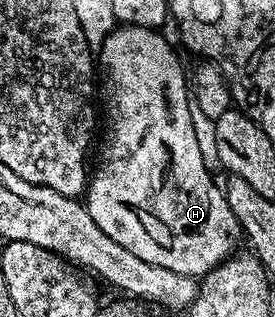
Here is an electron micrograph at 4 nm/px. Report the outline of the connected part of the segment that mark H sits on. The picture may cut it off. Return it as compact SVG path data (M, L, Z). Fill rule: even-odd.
M120 25L102 43L101 90L102 93L103 90L107 93L107 99L103 102L104 108L107 109L107 135L103 138L103 155L100 156L95 170L93 166L93 173L87 183L85 205L89 216L93 216L93 220L97 220L97 228L101 228L101 232L105 232L105 236L113 236L113 240L117 240L117 244L121 244L121 248L129 248L129 252L141 256L141 260L149 260L149 264L157 264L161 268L169 268L173 272L202 276L231 257L236 249L235 241L240 241L241 231L239 221L233 216L220 183L215 183L213 174L205 168L200 147L197 145L196 133L193 132L193 122L190 120L190 106L193 102L189 97L189 78L186 73L183 75L183 66L179 63L178 56L171 51L170 44L162 38L161 34L154 29L145 27Z

